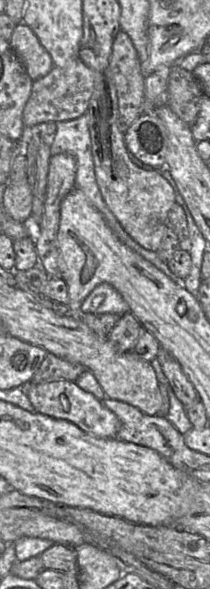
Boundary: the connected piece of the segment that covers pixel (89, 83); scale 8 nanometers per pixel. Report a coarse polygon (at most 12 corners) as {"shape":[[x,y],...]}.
{"shape":[[80,58],[32,83],[24,126],[85,114],[94,71]]}

